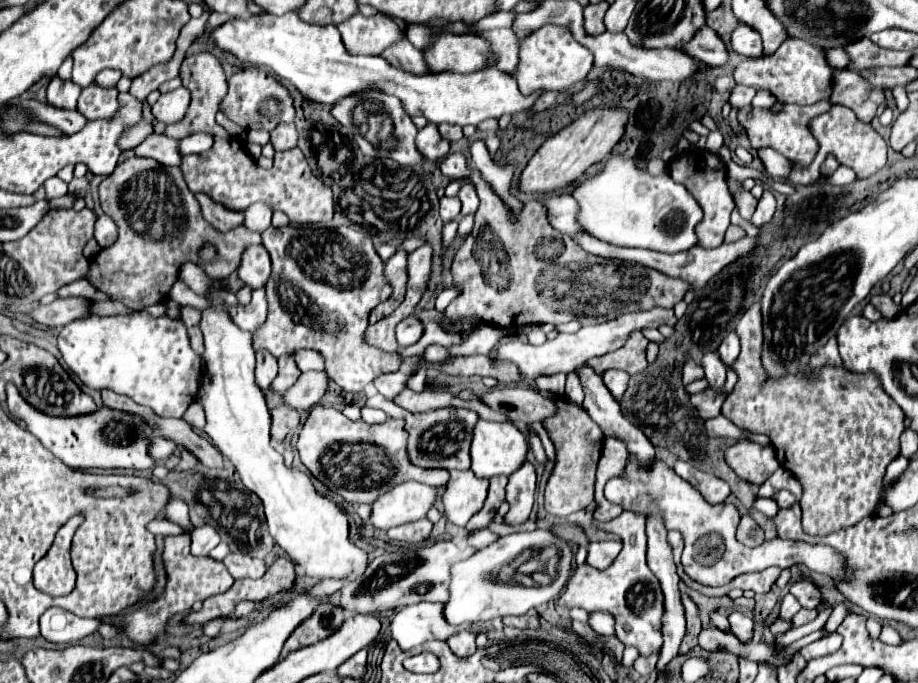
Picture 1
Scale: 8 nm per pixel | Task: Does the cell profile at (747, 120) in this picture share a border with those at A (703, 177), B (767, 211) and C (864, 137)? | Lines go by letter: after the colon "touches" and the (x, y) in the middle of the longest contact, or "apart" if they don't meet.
A: apart
B: apart
C: touches (815, 139)

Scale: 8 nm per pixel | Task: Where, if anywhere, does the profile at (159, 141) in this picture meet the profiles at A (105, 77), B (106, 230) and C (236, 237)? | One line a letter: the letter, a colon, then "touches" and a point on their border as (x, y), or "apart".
A: apart
B: apart
C: touches (157, 161)

